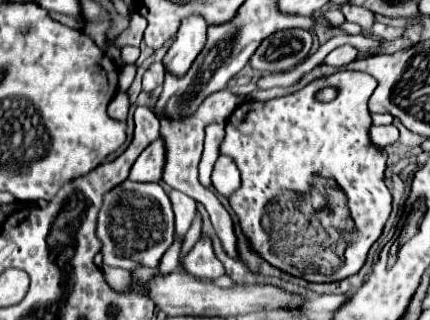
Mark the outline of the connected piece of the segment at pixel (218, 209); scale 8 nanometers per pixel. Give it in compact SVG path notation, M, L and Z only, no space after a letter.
M198 110L196 116L190 116L190 120L186 118L184 122L168 122L168 120L160 120L162 128L160 128L160 136L162 138L172 138L176 148L174 150L168 150L168 144L166 144L166 166L164 166L164 178L166 184L170 184L172 188L188 194L190 198L194 198L196 202L202 202L204 208L208 210L210 214L210 220L214 224L214 230L218 234L218 238L222 240L222 246L226 250L226 254L230 258L240 258L238 254L238 244L236 244L236 234L234 234L234 222L228 214L228 210L220 204L220 200L216 198L216 194L212 190L208 190L206 186L200 184L198 180L198 162L200 162L200 156L202 156L202 150L204 150L204 130L208 124L212 122L224 122L228 116L220 116L220 114L212 114L212 110Z

